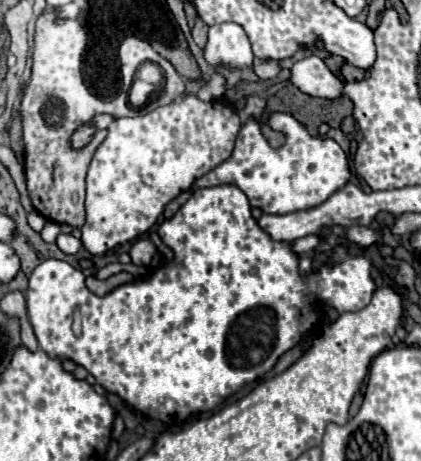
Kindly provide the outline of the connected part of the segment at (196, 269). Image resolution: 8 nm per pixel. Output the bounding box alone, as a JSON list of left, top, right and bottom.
[26,184,376,424]

